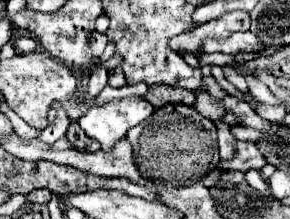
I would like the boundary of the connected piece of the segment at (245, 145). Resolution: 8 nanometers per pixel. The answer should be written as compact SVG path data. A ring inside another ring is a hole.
M236 142L236 158L230 160L230 162L218 162L220 168L226 168L226 170L242 170L242 172L248 172L248 170L262 170L266 166L266 158L264 154L258 150L256 144L252 142Z

